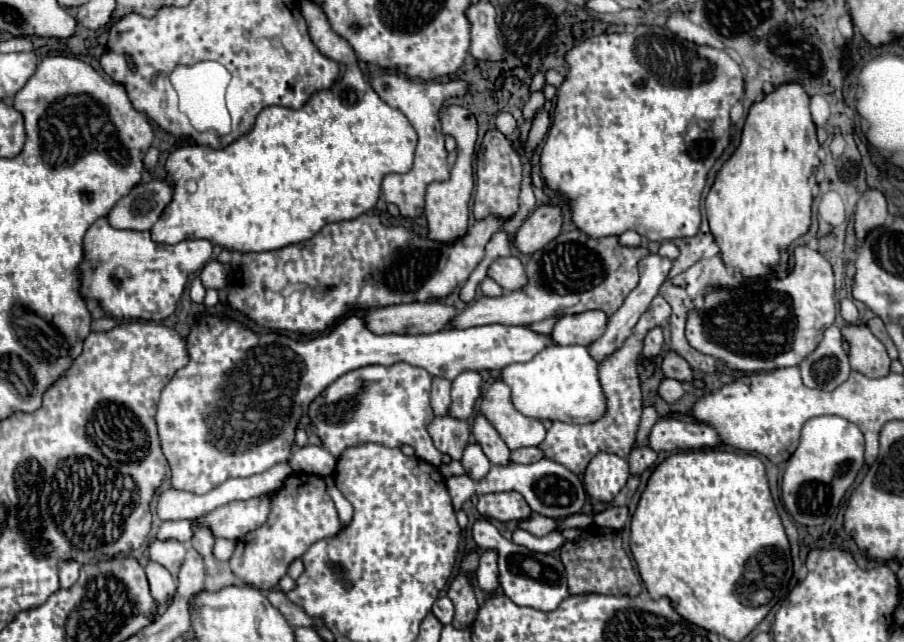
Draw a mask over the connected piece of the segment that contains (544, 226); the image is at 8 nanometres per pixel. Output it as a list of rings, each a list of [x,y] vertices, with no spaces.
[[[538,206],[516,230],[512,246],[522,254],[534,254],[552,242],[562,228],[562,212],[558,206]]]

